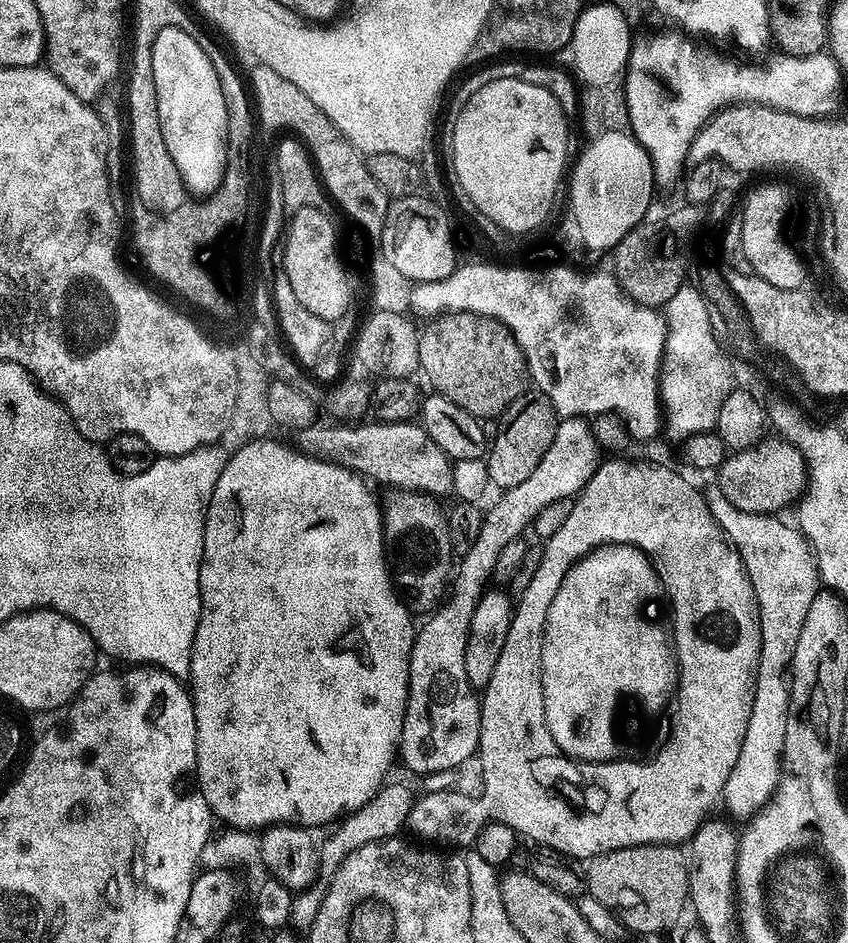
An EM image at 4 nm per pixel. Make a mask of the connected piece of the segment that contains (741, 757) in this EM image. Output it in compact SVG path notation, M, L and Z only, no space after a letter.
M743 512L740 516L740 533L738 542L735 544L740 552L742 562L746 566L746 574L750 574L750 586L754 586L754 594L758 598L758 610L760 611L760 629L762 630L762 650L760 651L760 661L758 662L758 674L756 675L756 689L754 690L754 710L750 710L750 722L746 726L746 738L742 738L742 750L738 754L738 762L734 762L734 770L730 770L730 778L726 778L726 786L722 797L723 807L728 807L728 812L732 816L737 816L740 822L747 822L767 804L772 792L776 788L776 783L780 781L782 775L782 745L784 735L786 734L786 714L788 713L788 694L790 691L789 681L786 679L786 673L790 668L790 661L794 650L798 646L798 634L802 634L802 622L806 622L806 610L810 610L810 602L814 602L816 593L821 591L822 581L820 571L816 565L816 554L812 550L811 544L805 538L799 527L788 524L779 524L777 517L772 514L762 512Z

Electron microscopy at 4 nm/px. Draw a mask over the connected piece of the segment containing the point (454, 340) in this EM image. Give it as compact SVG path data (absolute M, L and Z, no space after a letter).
M445 312L444 315L437 316L425 324L428 325L420 332L418 346L420 372L428 375L429 382L436 387L433 389L439 395L450 398L450 402L462 406L462 410L466 410L471 416L499 418L526 391L526 385L530 380L528 362L514 334L501 320L477 312Z

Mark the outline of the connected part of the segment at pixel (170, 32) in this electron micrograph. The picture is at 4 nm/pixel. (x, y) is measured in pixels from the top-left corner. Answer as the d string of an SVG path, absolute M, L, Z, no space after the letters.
M166 29L162 30L158 34L153 44L153 68L154 68L154 86L156 87L158 94L158 118L162 122L162 138L166 142L166 150L172 153L174 162L180 163L180 172L182 173L182 179L186 180L188 185L193 190L198 190L200 193L206 191L214 191L220 184L220 180L223 178L225 164L227 162L227 124L229 122L226 98L222 94L222 88L218 82L218 74L215 73L214 66L211 65L210 58L199 46L199 42L195 36L186 34L183 30L178 29Z

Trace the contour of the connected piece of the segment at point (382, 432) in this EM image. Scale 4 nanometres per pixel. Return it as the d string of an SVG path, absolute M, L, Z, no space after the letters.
M408 421L406 423L371 422L366 424L334 424L336 426L322 426L315 424L301 428L297 431L297 451L304 456L314 458L316 461L330 461L340 464L354 472L366 477L374 478L384 484L390 484L393 488L403 491L423 491L427 495L440 498L442 494L450 494L452 489L452 467L448 456L441 450L436 442L426 434L423 425Z

